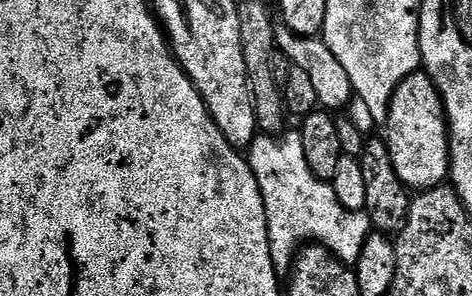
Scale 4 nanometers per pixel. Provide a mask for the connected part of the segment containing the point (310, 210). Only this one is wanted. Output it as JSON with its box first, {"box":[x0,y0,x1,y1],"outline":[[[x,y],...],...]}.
{"box":[248,128,372,276],"outline":[[[290,128],[277,134],[259,133],[248,147],[248,161],[256,180],[260,184],[260,192],[264,196],[264,208],[268,220],[268,238],[272,248],[274,266],[279,275],[286,276],[293,271],[294,263],[300,251],[307,244],[327,246],[341,262],[353,264],[360,260],[360,252],[364,252],[368,236],[372,233],[369,214],[358,210],[349,210],[337,198],[333,185],[324,179],[318,179],[312,172],[305,158],[304,140],[297,129]]]}

